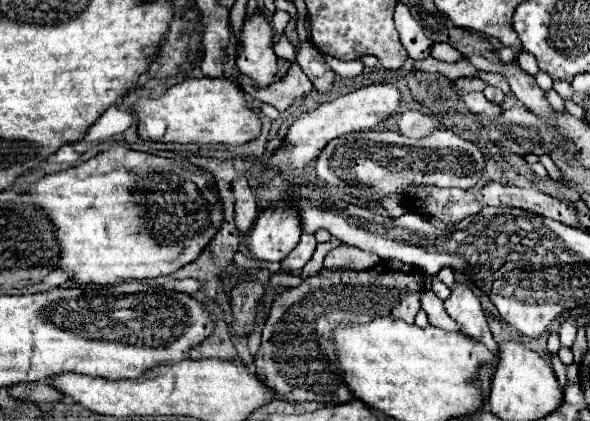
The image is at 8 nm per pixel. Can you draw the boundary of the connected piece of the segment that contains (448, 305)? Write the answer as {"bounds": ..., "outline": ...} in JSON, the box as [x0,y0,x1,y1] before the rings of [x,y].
{"bounds":[443,281,497,353],"outline":[[[455,281],[451,295],[443,301],[443,305],[449,317],[461,325],[461,333],[485,343],[493,353],[497,353],[497,343],[493,341],[493,335],[489,331],[479,297],[465,283]]]}

